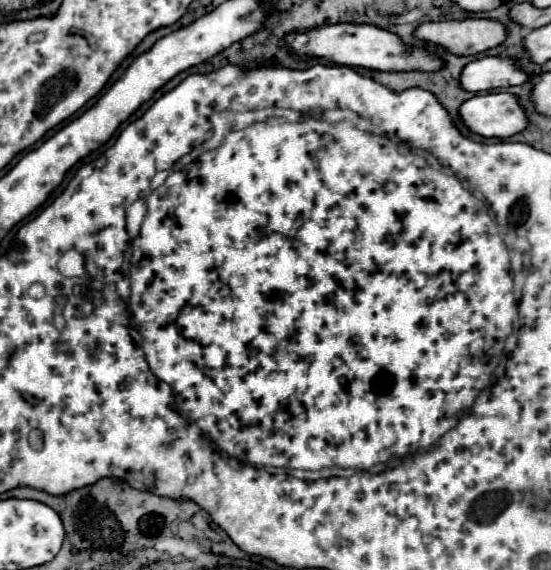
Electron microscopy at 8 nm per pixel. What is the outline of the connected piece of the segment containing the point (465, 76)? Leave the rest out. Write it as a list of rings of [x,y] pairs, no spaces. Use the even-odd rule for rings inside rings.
[[[483,57],[465,65],[459,83],[469,93],[493,91],[499,87],[521,85],[529,75],[519,71],[511,59]]]

